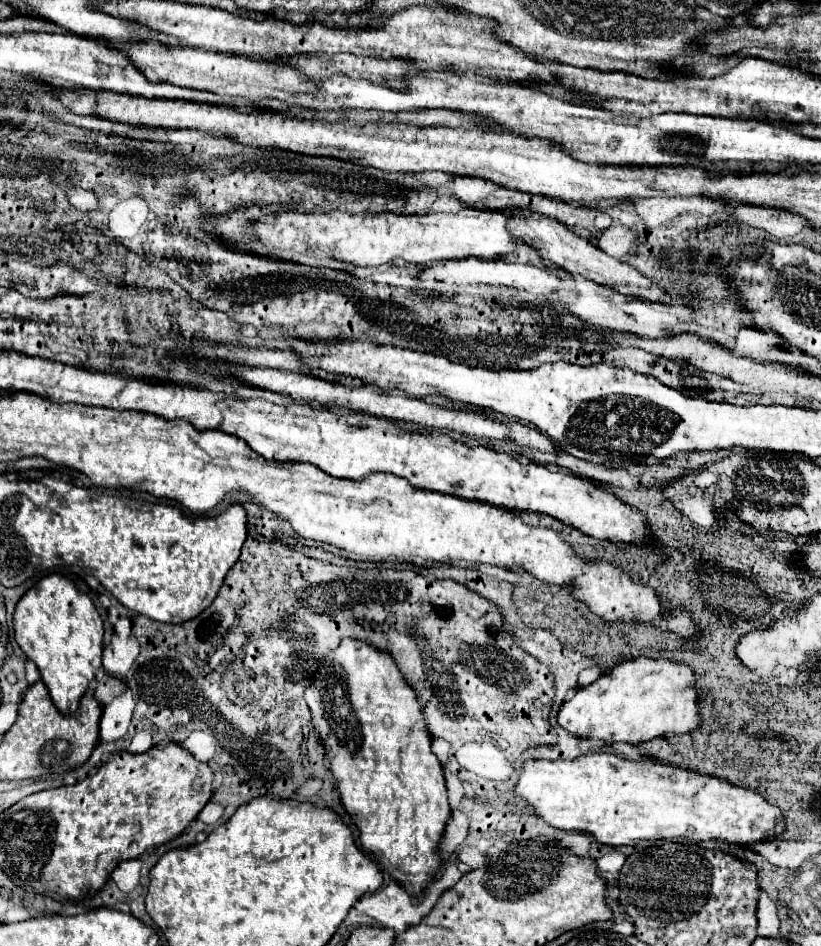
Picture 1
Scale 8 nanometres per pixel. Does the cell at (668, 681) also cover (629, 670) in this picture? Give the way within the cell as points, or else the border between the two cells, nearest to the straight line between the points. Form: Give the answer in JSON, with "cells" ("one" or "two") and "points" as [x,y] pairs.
{"cells":"one","points":[[631,679]]}

